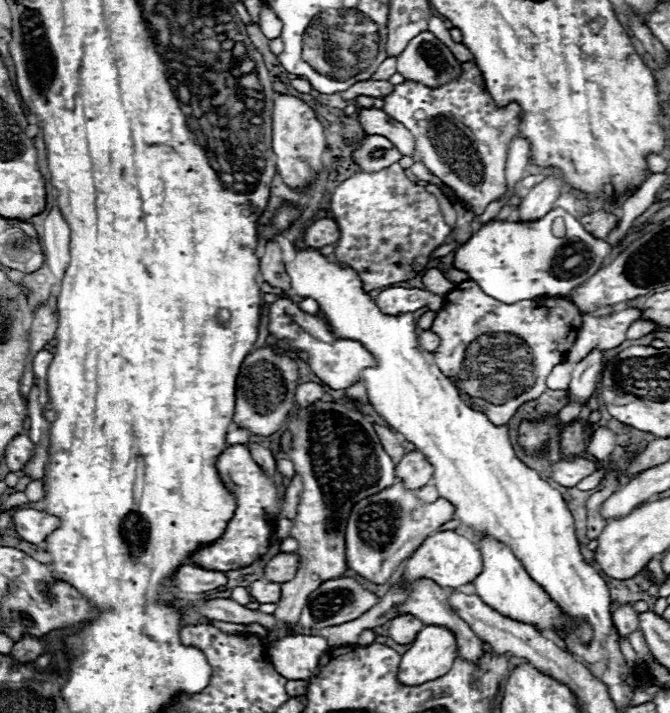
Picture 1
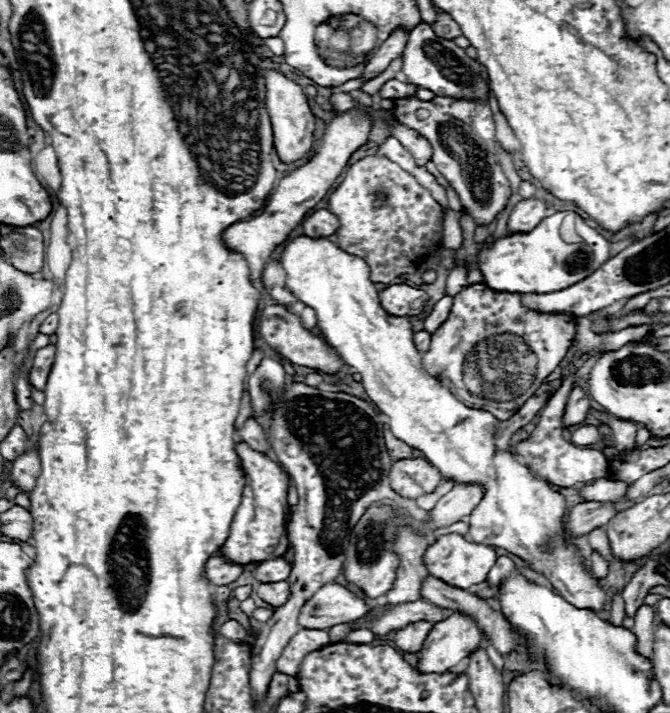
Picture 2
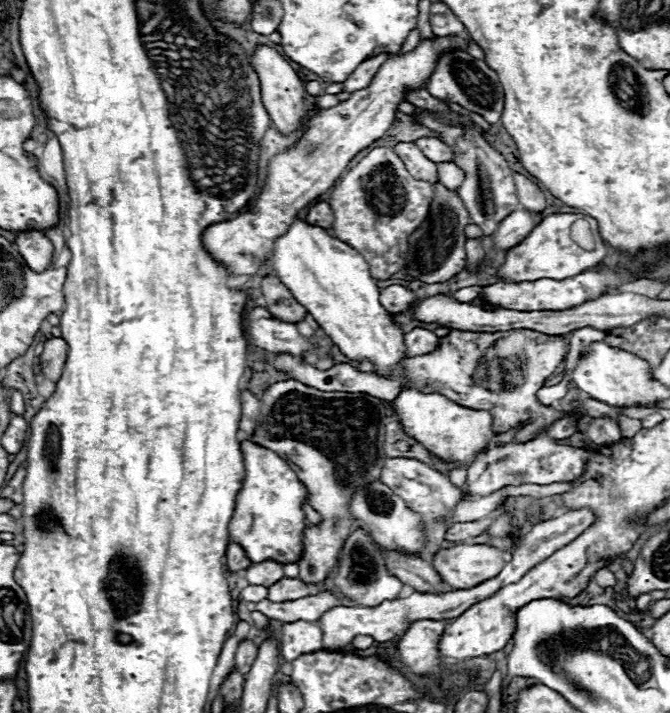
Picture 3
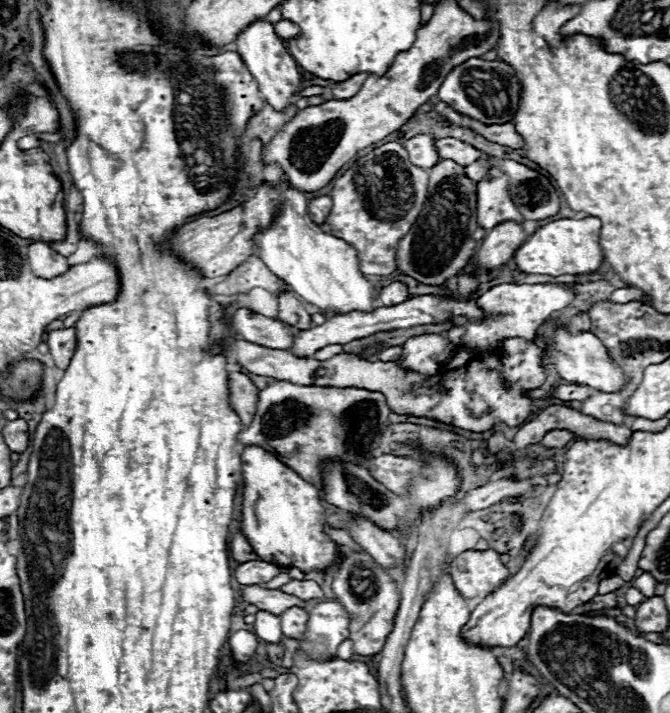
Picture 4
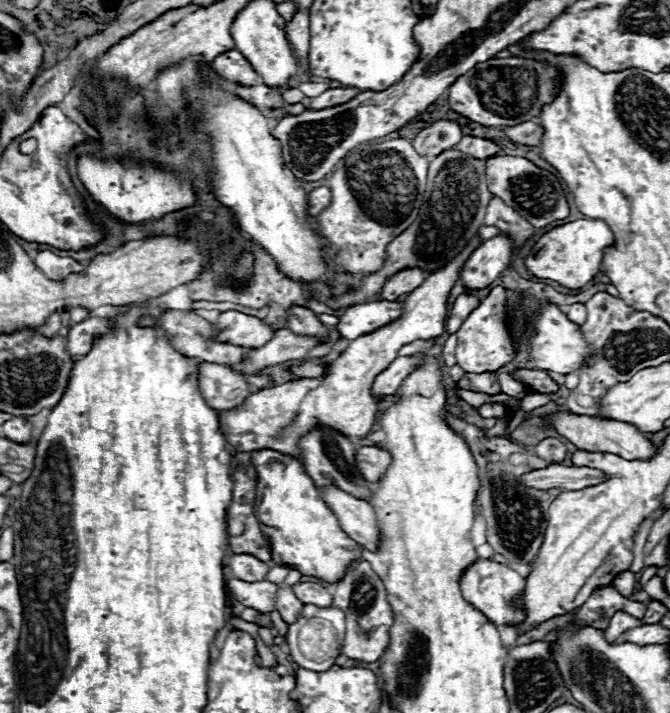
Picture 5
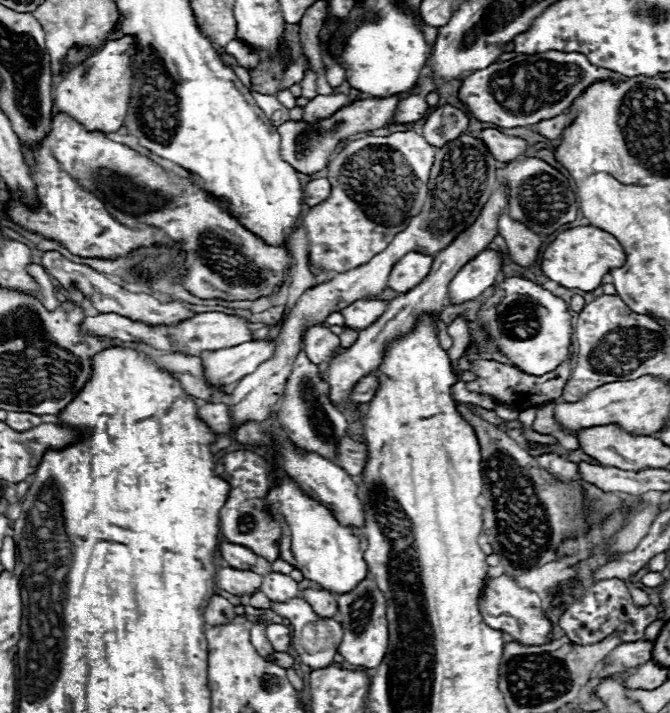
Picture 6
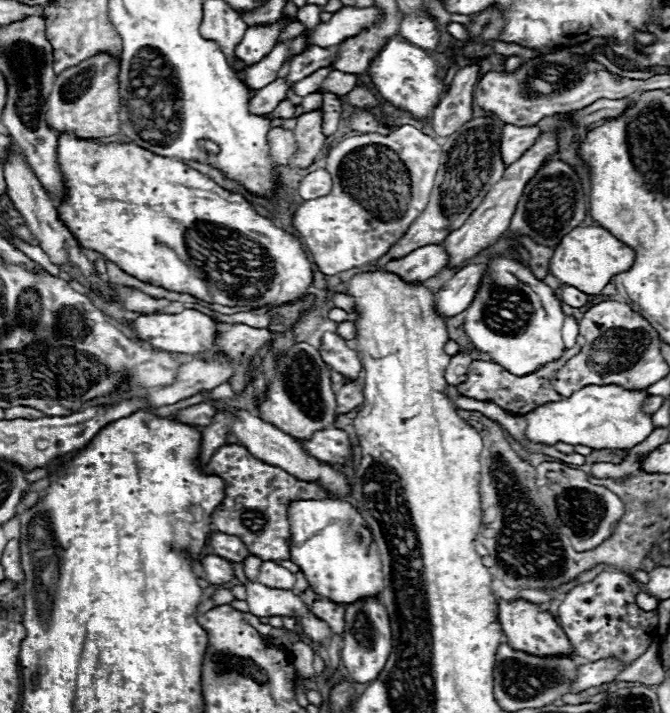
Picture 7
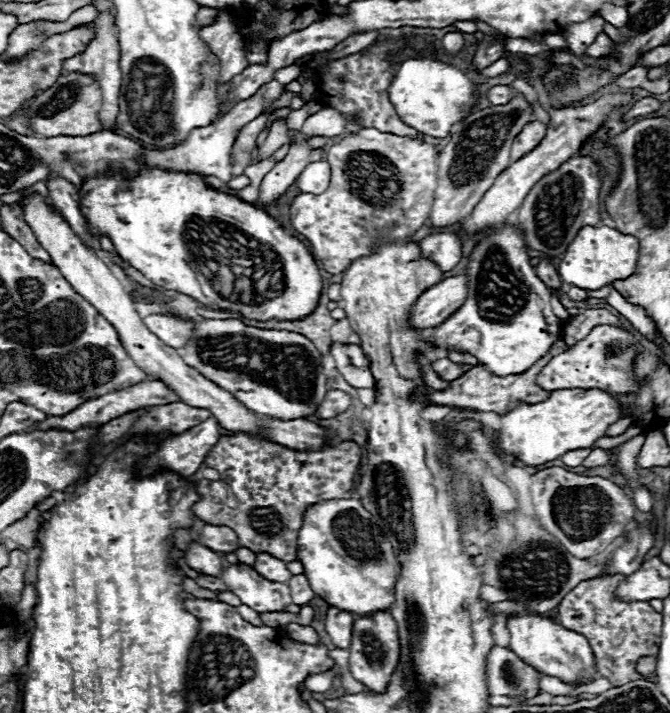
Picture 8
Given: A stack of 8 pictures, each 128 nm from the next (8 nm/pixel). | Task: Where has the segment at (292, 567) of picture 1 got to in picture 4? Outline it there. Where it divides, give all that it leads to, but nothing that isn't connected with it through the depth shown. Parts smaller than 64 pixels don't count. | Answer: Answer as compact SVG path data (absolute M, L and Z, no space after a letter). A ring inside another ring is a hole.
M254 560L254 562L246 562L240 564L234 570L236 580L242 586L252 586L252 584L264 584L270 582L274 576L278 576L282 572L282 568L278 564L272 562L264 562L264 560Z

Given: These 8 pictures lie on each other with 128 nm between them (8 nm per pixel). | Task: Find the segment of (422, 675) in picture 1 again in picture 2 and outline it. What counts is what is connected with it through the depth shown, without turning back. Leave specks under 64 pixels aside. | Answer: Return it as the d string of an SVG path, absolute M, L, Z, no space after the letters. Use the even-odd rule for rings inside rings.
M452 614L442 622L436 622L434 628L428 632L422 648L418 650L418 664L416 670L420 674L444 674L448 672L452 666L456 666L462 658L466 658L472 650L476 650L480 646L480 642L484 642L482 632L478 630L476 622L462 616L462 614Z

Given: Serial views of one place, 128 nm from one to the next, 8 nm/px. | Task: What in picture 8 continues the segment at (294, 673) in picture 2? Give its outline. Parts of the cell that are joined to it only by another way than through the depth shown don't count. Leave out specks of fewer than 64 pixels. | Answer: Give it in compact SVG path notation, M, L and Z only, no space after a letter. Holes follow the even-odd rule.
M256 554L254 570L262 574L264 578L270 578L270 582L288 582L292 574L286 568L286 562L270 556L270 554Z

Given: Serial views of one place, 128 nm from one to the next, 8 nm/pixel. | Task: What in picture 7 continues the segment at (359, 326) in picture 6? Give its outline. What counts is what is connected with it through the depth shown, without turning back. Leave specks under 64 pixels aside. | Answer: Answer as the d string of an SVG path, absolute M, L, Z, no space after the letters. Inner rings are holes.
M336 294L336 296L334 296L334 304L336 304L336 308L342 308L342 310L348 312L350 316L356 314L356 306L354 306L354 298L352 298L352 296Z

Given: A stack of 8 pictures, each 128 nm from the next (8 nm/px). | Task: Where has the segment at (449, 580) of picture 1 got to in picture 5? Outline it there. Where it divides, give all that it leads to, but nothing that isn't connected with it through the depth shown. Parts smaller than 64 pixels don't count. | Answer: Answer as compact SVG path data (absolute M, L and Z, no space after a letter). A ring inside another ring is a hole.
M478 558L460 576L460 590L462 590L462 596L466 598L466 602L470 602L474 608L478 608L496 626L508 626L508 624L516 624L516 622L524 620L524 612L512 610L512 606L510 606L510 602L522 592L522 588L524 588L524 578L518 572L514 572L508 566L494 562L494 560Z

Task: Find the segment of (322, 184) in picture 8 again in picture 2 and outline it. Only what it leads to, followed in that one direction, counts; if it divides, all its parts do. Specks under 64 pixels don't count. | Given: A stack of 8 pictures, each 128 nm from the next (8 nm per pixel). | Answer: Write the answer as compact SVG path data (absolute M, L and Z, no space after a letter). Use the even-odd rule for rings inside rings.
M316 210L312 216L308 216L302 222L302 226L304 226L304 234L310 238L328 238L340 228L340 222L332 212Z

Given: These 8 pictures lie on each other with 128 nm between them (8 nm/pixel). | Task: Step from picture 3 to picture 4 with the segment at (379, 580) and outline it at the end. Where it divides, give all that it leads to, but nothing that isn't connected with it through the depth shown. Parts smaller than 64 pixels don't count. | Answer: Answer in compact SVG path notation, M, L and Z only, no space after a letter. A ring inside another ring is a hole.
M360 550L348 554L342 560L338 574L332 580L332 590L338 602L342 602L342 606L346 606L346 610L354 614L354 622L350 624L350 640L354 642L354 652L360 656L374 656L376 652L380 652L386 636L392 630L392 620L400 604L400 590L396 582L382 566L378 566L370 558L368 552Z

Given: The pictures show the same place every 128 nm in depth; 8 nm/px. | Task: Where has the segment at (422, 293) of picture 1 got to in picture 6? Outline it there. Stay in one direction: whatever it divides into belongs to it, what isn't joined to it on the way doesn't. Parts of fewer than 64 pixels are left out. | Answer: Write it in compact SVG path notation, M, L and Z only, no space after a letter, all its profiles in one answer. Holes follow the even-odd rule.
M410 252L392 268L388 286L394 292L410 292L414 286L418 286L418 282L422 282L422 278L426 278L426 274L430 272L430 266L432 266L430 256Z

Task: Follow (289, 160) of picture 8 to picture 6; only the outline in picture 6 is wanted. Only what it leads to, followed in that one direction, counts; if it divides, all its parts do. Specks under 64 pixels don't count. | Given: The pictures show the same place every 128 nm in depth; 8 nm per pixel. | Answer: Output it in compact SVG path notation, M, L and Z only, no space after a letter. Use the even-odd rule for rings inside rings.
M334 92L334 94L318 94L316 98L312 98L306 106L304 106L304 120L308 122L316 122L318 118L326 118L330 114L334 114L336 110L340 110L342 106L348 104L348 96Z

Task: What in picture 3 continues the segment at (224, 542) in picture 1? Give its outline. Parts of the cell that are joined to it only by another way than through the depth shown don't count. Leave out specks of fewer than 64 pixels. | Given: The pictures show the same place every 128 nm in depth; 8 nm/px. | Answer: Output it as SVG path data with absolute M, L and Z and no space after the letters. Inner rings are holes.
M242 440L240 450L244 454L246 478L238 492L234 516L230 520L230 540L242 546L250 562L264 562L266 558L274 558L282 564L298 562L302 556L302 530L306 526L302 512L306 488L296 478L294 470L272 450L266 450L250 440Z

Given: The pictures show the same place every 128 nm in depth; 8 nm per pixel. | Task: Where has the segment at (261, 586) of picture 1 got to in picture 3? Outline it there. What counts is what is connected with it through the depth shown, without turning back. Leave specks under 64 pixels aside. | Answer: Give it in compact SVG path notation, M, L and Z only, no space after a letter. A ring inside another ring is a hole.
M282 578L280 582L272 584L268 588L268 600L270 602L288 602L288 600L298 600L308 596L310 590L304 582L298 578Z

